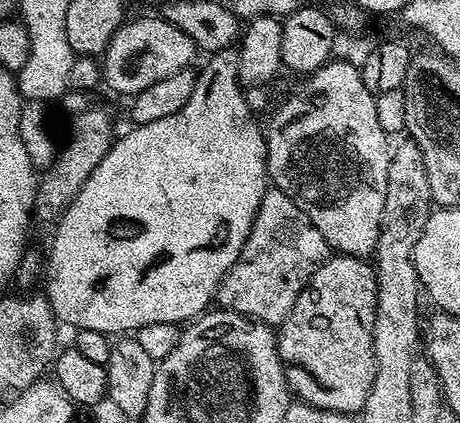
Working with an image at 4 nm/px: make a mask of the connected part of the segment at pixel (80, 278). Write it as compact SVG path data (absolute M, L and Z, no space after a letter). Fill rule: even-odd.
M218 55L202 69L202 77L195 80L192 95L188 95L188 103L176 111L176 115L164 115L164 119L156 119L156 123L139 125L131 128L131 133L120 136L113 142L110 150L100 160L99 165L66 210L56 221L58 230L54 233L54 242L50 245L50 258L46 261L46 289L44 296L50 301L55 318L63 326L71 325L71 330L87 329L100 331L107 335L126 335L140 327L148 327L148 323L168 323L178 325L189 323L202 316L211 308L218 288L226 273L236 263L240 251L250 234L256 211L260 207L263 195L268 188L266 171L266 138L263 126L258 126L246 97L242 94L243 82L238 75L237 64L226 65L225 56Z

